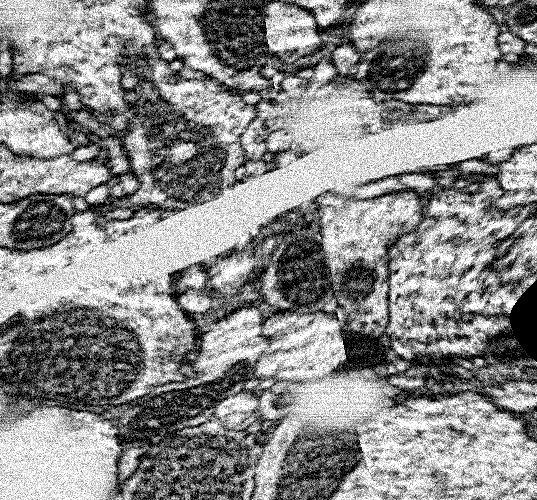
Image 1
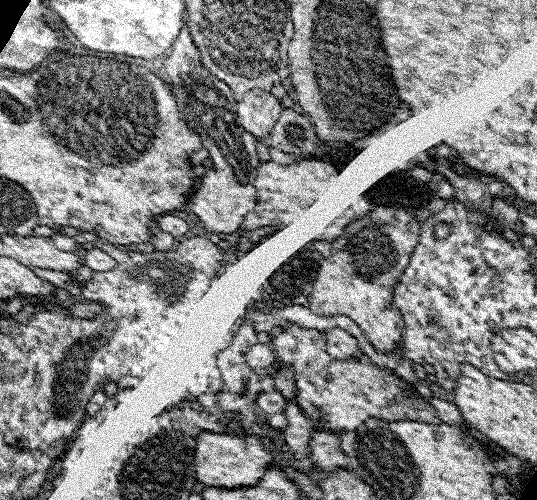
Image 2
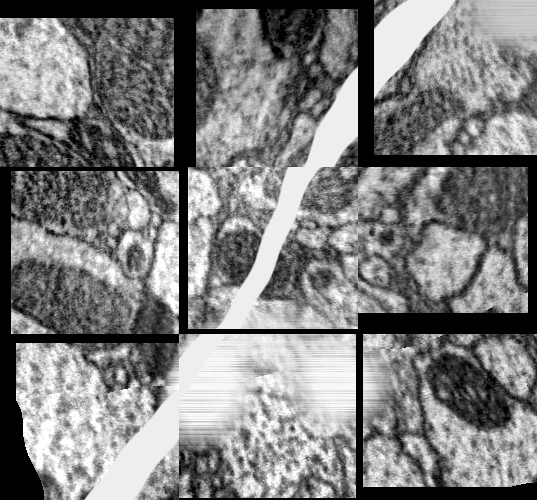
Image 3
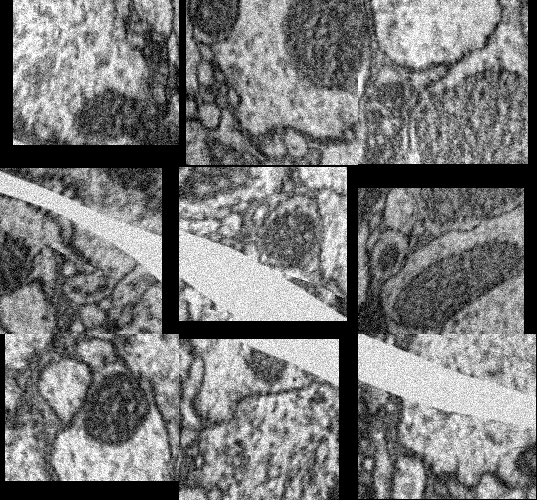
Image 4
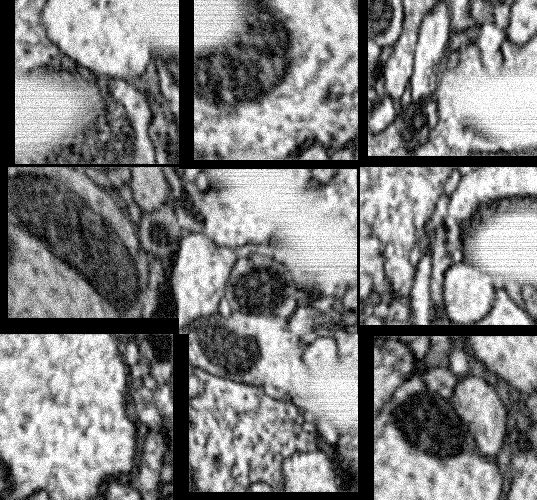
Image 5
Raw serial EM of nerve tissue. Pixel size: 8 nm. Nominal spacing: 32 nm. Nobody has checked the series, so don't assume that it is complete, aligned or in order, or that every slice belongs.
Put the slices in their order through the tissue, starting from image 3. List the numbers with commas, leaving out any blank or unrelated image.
3, 1, 4, 2, 5

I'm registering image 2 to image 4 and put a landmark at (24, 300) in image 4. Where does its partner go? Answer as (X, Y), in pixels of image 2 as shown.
(211, 452)

